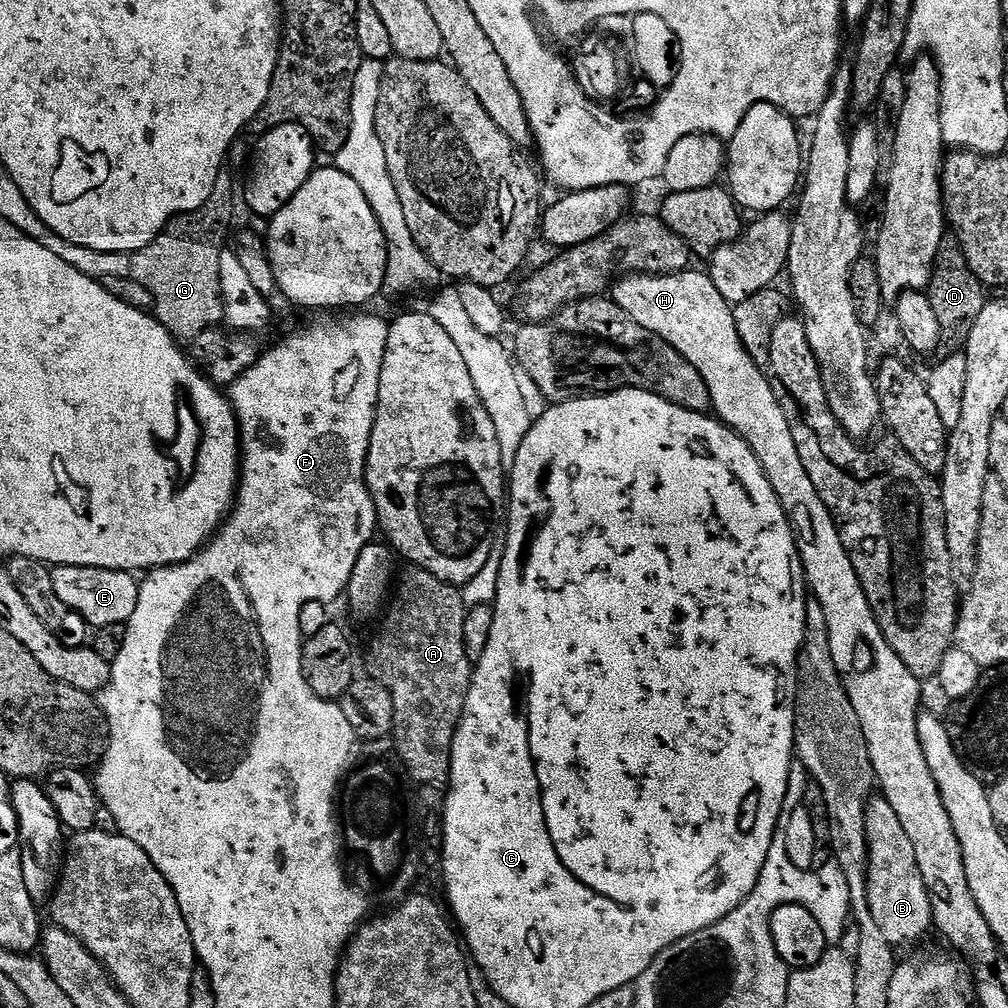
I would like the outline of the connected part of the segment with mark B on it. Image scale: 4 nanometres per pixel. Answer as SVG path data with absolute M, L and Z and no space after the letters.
M883 795L871 797L866 806L866 842L868 843L868 909L872 911L878 930L882 930L882 938L893 946L908 944L911 940L920 940L933 927L932 902L928 890L918 870L918 858L914 858L914 846L906 830L902 830L902 822L898 822L898 814Z

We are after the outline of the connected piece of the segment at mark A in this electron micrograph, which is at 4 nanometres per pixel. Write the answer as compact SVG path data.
M412 566L407 569L409 572L404 577L399 577L400 593L396 596L396 605L388 612L388 617L384 620L384 625L380 628L380 633L372 640L372 653L368 656L368 668L371 679L377 680L386 690L390 690L390 698L394 702L394 741L396 740L396 752L400 755L400 760L404 763L404 768L417 781L420 786L434 786L441 790L448 787L448 775L452 769L452 743L456 737L456 731L460 725L460 719L464 717L464 703L468 697L468 691L472 685L472 674L474 671L473 661L466 658L466 648L462 642L462 626L464 625L465 604L461 593L453 585L444 584L434 574L426 570Z

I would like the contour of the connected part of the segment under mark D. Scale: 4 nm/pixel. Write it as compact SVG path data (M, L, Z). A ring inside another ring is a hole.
M946 238L939 243L938 254L935 256L935 266L931 282L928 283L926 295L939 320L941 345L951 351L959 351L969 332L973 329L978 316L988 301L985 285L977 275L970 270L968 260L960 249L960 242L955 238Z

